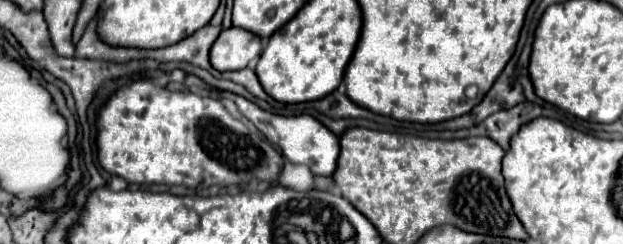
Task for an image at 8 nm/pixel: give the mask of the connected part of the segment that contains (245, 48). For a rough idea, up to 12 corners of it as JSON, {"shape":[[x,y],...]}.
{"shape":[[240,27],[220,33],[210,51],[218,71],[238,71],[260,55],[260,35]]}

